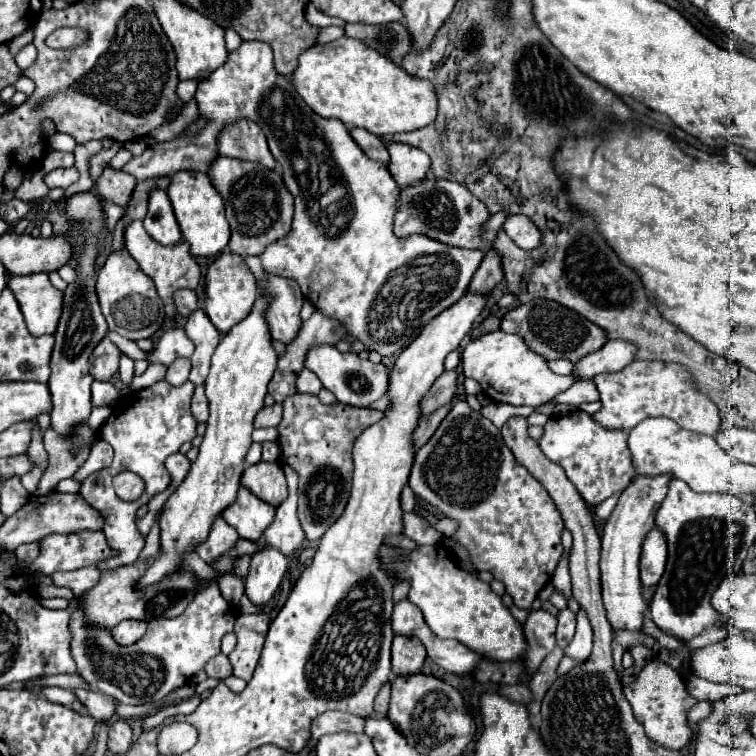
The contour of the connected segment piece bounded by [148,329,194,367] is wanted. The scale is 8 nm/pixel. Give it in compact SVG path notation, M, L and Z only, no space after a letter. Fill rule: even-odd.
M168 329L160 341L154 345L154 349L148 351L148 363L162 363L170 365L176 357L182 355L182 351L194 351L192 341L186 337L182 329Z

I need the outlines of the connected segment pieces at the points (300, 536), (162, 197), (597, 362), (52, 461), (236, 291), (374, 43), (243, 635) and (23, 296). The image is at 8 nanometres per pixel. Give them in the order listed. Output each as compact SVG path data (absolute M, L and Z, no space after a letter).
M284 467L284 473L288 479L288 499L276 507L276 517L272 525L268 525L268 529L264 531L264 543L270 543L274 545L274 549L280 549L282 553L290 555L300 549L304 541L304 531L296 517L298 475L288 467Z
M154 189L150 193L150 205L144 217L144 229L152 239L156 239L162 245L176 245L182 241L180 227L176 225L176 217L166 191Z
M612 339L600 351L584 357L578 365L574 365L574 375L578 379L592 379L592 375L598 373L620 371L634 359L636 359L636 345L624 339Z
M51 427L48 428L43 435L43 443L49 459L48 469L42 475L38 491L34 495L30 495L30 499L46 495L48 491L52 491L56 487L58 481L72 477L74 471L80 469L80 465L88 459L88 453L96 441L98 441L98 437L94 435L92 441L88 445L84 445L84 449L76 457L72 457L72 449L70 449L72 445L68 445L68 441L62 439Z
M224 251L218 255L218 259L208 267L206 273L206 315L214 323L214 327L220 333L228 333L232 325L240 323L252 309L254 301L258 297L258 281L254 273L244 263L244 257L234 255L230 251Z
M348 23L344 27L346 37L360 39L378 53L392 57L394 63L400 63L406 53L412 51L412 37L402 23L386 23L386 25L362 25Z
M264 613L236 617L234 633L238 637L238 643L236 643L236 649L228 655L236 677L244 681L252 679L254 669L260 659L266 633L268 633L268 625L270 625L270 619Z
M46 273L32 275L12 275L8 279L8 287L12 289L24 319L26 327L32 335L54 335L56 325L60 321L60 309L64 301L64 293L58 291Z

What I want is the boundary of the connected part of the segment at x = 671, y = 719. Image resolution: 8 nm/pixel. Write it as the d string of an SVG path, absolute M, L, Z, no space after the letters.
M652 659L650 665L646 665L638 673L636 681L624 687L624 695L632 705L636 721L640 721L640 725L644 727L646 735L652 741L656 741L658 745L664 745L666 749L676 749L676 751L680 751L690 743L694 731L688 725L688 711L698 703L698 699L694 699L688 693L686 681L668 663L660 659Z

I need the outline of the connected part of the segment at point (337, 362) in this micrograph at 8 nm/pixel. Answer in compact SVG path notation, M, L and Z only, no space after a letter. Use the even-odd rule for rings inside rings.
M318 345L308 353L306 367L320 377L322 385L332 391L340 403L346 403L350 407L370 407L374 401L388 393L390 369L384 363L372 363L370 359L362 359L356 353L340 353L336 347Z

